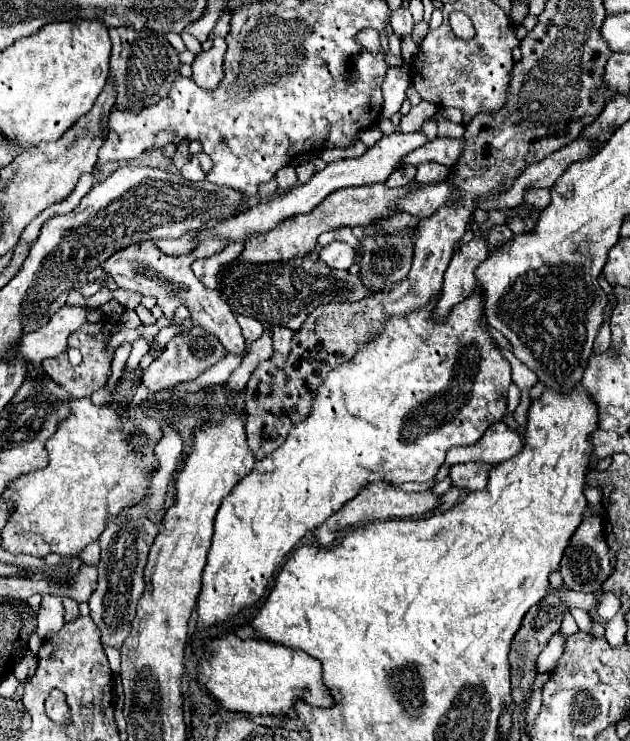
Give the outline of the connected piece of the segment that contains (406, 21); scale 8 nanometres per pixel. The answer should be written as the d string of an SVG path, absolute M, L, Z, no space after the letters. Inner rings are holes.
M402 4L398 10L392 12L390 24L392 24L394 32L400 34L400 36L406 36L408 32L412 32L412 28L414 28L414 20L412 20L412 14L410 14L410 10L408 10L406 4Z

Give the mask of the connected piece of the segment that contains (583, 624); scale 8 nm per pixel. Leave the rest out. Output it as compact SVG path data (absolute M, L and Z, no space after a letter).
M574 608L570 614L574 616L574 620L576 620L576 624L580 626L580 630L582 630L582 632L586 632L586 634L590 634L590 632L592 632L592 628L594 628L594 618L592 618L588 612Z

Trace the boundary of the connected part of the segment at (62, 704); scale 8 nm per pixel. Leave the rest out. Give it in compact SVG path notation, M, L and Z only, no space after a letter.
M52 690L50 696L46 698L46 714L52 716L54 722L58 725L64 724L68 720L68 706L66 706L66 698L60 690Z

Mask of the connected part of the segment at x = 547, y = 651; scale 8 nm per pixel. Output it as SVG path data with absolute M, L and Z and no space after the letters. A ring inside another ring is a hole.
M554 634L548 642L548 646L542 650L542 654L538 656L538 662L536 662L536 674L544 674L544 672L550 672L554 670L558 658L562 656L562 646L564 646L564 638L560 634Z

